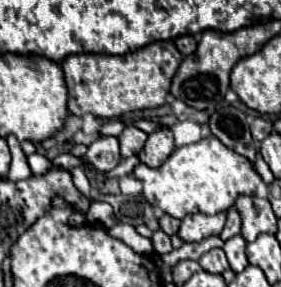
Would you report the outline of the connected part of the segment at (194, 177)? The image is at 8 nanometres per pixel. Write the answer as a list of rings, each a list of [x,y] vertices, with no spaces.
[[[214,135],[174,149],[158,169],[138,163],[132,175],[144,183],[142,193],[152,205],[176,219],[182,219],[190,213],[216,215],[228,211],[234,207],[238,195],[256,195],[256,187],[262,181],[256,167],[246,157],[222,145]]]

